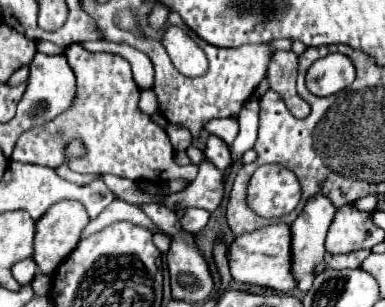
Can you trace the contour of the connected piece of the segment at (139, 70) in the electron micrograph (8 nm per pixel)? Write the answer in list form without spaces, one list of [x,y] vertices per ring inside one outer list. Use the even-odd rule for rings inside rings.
[[[100,41],[100,43],[80,43],[82,47],[90,49],[90,51],[108,51],[108,53],[116,53],[120,57],[124,57],[130,65],[132,65],[132,75],[134,75],[134,81],[138,83],[140,89],[150,89],[152,83],[154,83],[154,67],[150,63],[150,59],[140,53],[138,49],[132,49],[130,45],[122,43],[106,43],[106,41]]]

